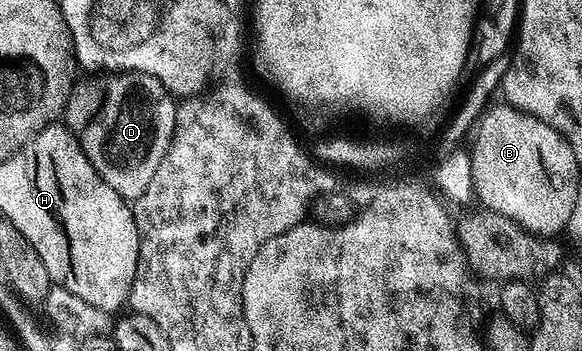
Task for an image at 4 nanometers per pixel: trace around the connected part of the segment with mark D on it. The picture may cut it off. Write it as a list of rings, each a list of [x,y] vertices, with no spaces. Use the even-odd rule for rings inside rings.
[[[119,73],[117,75],[98,75],[95,81],[75,84],[64,110],[64,124],[70,134],[80,143],[84,155],[88,155],[88,163],[96,167],[100,179],[116,191],[128,203],[133,203],[148,187],[152,175],[156,175],[156,167],[160,167],[160,159],[170,146],[170,140],[176,127],[175,98],[166,92],[165,87],[155,77],[143,73]]]

